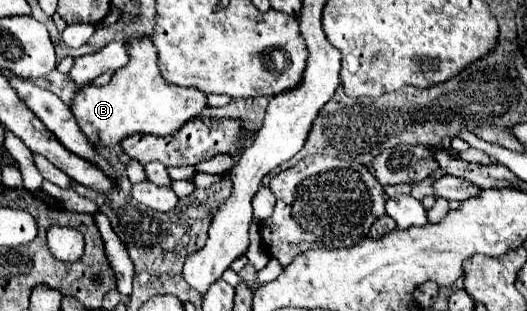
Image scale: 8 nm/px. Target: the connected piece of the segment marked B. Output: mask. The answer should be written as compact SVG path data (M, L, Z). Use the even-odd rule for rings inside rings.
M148 35L144 37L132 37L130 39L130 61L126 67L118 69L112 79L102 85L86 85L82 89L76 91L70 111L80 127L80 131L84 131L84 135L88 137L88 143L92 143L92 147L116 147L120 145L128 135L134 133L156 133L156 135L172 135L176 133L186 121L194 119L204 107L206 107L206 95L198 89L188 89L188 87L178 87L178 85L168 85L162 77L160 77L160 69L156 63L156 49L150 41Z

